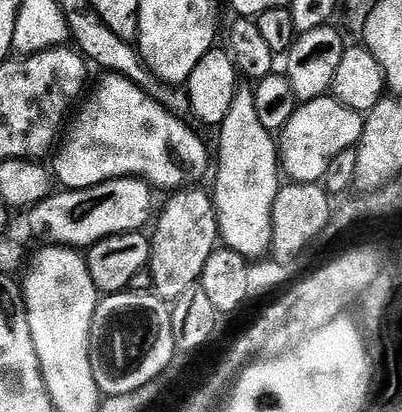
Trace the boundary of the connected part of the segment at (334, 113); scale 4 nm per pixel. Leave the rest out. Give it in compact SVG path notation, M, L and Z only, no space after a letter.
M323 97L302 103L294 110L288 125L280 132L280 163L285 174L287 171L290 174L289 178L295 183L318 183L324 177L332 157L357 148L365 124L363 112L348 109L339 99Z

